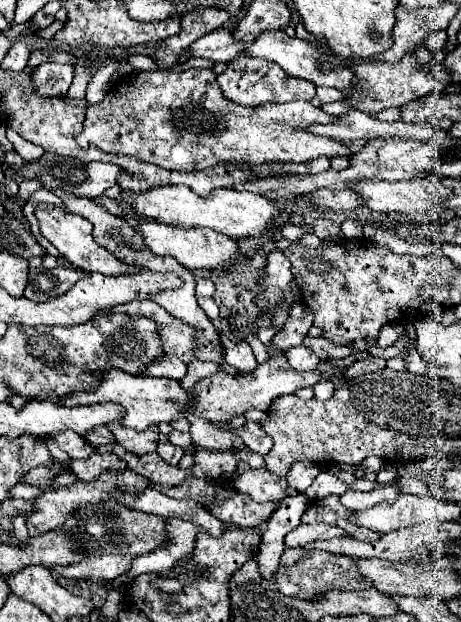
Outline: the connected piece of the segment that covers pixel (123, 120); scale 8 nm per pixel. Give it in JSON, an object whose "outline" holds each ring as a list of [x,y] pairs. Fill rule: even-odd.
{"outline":[[[186,69],[180,73],[174,71],[136,71],[120,77],[114,87],[104,95],[104,99],[86,109],[84,119],[84,139],[90,145],[106,153],[130,155],[144,163],[158,165],[162,169],[176,171],[196,171],[208,169],[216,163],[304,163],[316,157],[334,157],[348,155],[346,145],[332,141],[328,137],[316,137],[308,131],[314,123],[334,123],[336,117],[324,113],[320,107],[314,107],[310,101],[288,101],[284,105],[262,105],[262,107],[244,107],[224,99],[216,75],[212,69]]]}

